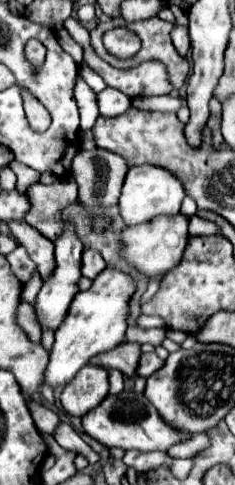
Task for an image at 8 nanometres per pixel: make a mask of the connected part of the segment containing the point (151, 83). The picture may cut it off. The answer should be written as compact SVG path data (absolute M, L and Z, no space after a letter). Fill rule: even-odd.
M68 19L64 23L64 27L68 29L68 33L82 45L84 49L84 61L106 81L106 85L116 87L118 91L122 91L128 97L138 97L138 95L162 95L162 93L170 93L174 87L168 83L168 75L166 75L166 67L158 61L146 61L138 67L132 69L114 69L112 65L106 65L106 61L102 61L92 45L90 45L90 37L86 27L78 21L78 19Z

